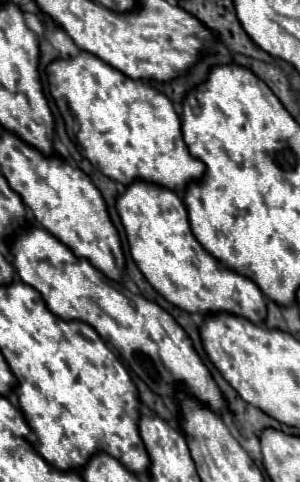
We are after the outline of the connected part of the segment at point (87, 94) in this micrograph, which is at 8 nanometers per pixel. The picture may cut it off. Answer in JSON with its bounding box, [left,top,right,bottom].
[46,51,204,189]

